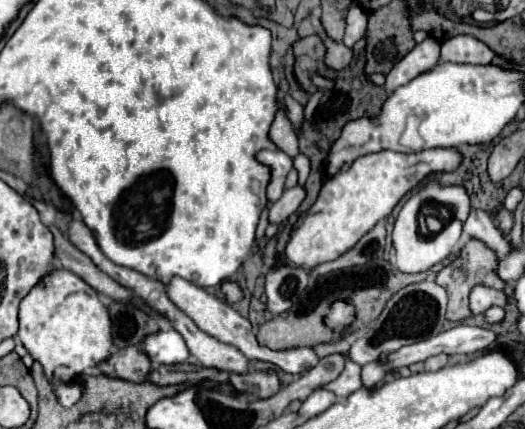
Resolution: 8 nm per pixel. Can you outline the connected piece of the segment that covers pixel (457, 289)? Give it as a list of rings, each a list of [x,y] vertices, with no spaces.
[[[470,239],[462,249],[460,255],[448,263],[446,267],[442,267],[442,271],[436,275],[436,283],[442,285],[448,291],[448,311],[446,311],[446,319],[450,321],[460,321],[464,317],[470,315],[468,309],[468,293],[474,285],[488,285],[494,289],[504,289],[504,281],[496,275],[496,265],[498,265],[498,257],[494,255],[492,249],[488,249],[482,241]]]

